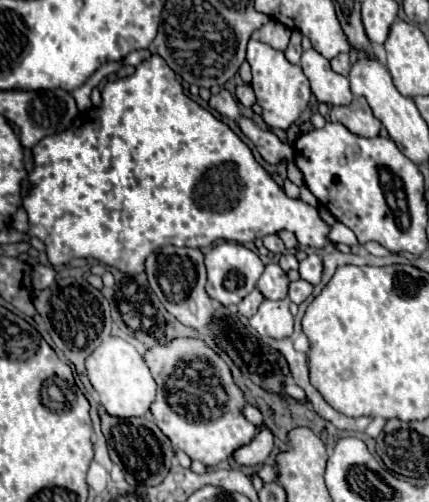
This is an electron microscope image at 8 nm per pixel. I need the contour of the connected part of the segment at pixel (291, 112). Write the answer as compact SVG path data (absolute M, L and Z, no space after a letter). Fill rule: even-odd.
M249 40L247 46L247 60L251 64L251 72L253 72L253 80L251 80L251 88L255 90L257 96L257 104L263 108L261 118L265 120L265 124L269 128L281 128L287 130L309 106L311 100L311 88L309 88L309 80L303 74L303 70L295 64L291 64L283 52L273 50L267 44L261 44L257 40Z

